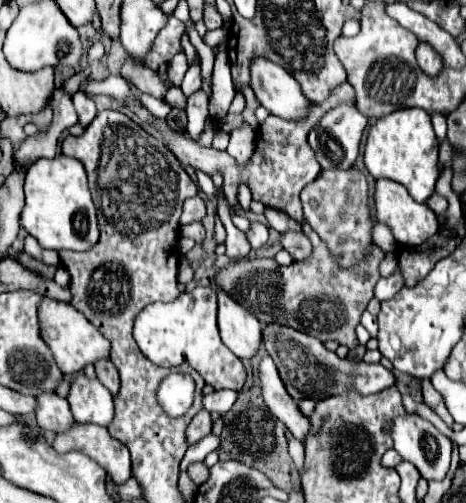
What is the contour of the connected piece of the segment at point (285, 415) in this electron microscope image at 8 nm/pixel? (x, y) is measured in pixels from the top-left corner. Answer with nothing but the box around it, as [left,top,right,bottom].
[260,358,310,442]

